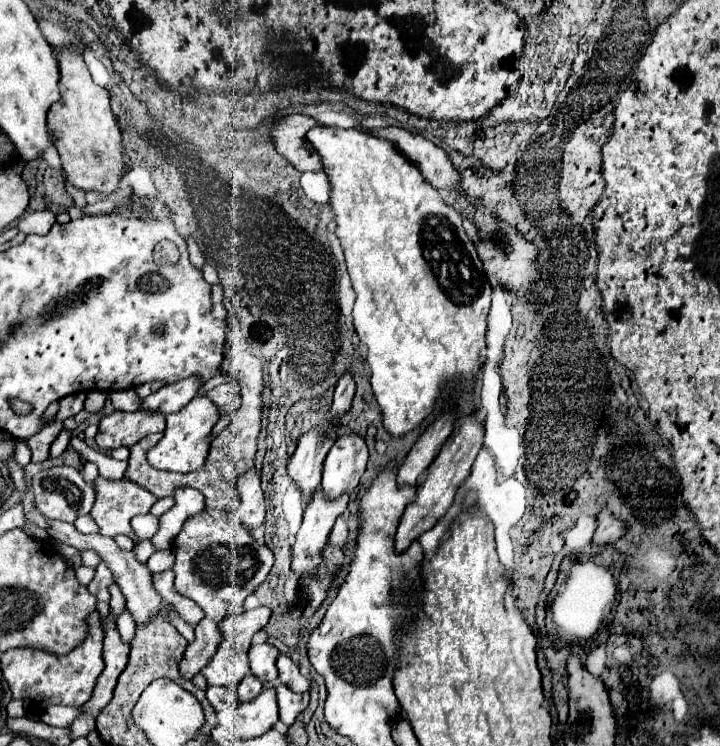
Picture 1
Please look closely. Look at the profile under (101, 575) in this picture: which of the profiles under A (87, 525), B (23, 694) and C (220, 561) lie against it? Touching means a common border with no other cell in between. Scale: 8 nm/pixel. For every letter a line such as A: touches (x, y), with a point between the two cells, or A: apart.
A: apart
B: touches (99, 613)
C: apart

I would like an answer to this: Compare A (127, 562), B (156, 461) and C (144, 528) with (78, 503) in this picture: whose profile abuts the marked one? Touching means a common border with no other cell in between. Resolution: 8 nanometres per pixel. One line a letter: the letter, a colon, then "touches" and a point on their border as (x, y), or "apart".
A: touches (61, 520)
B: apart
C: apart

